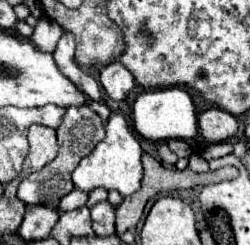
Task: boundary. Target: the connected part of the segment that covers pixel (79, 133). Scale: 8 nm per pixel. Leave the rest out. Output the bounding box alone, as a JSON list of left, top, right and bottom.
[17,104,105,206]

